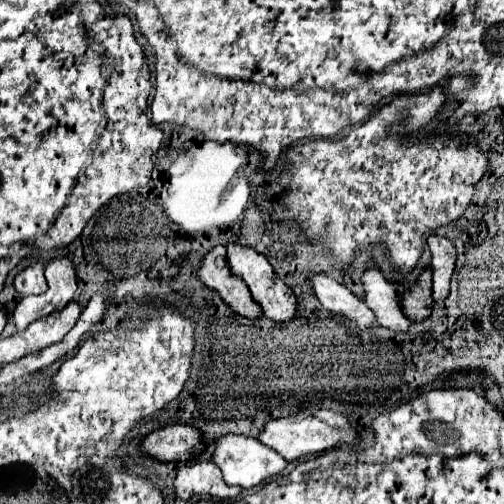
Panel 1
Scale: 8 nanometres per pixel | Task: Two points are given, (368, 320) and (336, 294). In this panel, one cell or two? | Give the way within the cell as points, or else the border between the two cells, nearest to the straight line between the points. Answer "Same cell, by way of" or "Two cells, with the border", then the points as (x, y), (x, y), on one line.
Same cell, by way of (350, 309)

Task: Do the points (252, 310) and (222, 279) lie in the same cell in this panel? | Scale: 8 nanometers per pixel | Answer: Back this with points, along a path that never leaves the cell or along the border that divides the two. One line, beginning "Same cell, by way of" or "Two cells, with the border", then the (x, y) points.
Same cell, by way of (242, 289)

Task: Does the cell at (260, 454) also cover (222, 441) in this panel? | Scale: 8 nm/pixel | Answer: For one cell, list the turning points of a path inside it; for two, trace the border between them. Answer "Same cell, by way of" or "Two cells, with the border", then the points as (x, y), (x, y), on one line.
Same cell, by way of (241, 447)

